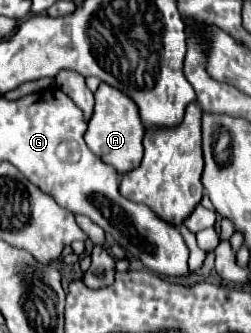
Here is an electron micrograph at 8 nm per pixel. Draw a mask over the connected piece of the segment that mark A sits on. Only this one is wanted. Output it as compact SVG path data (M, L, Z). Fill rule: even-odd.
M100 83L94 95L96 95L96 105L94 105L94 115L88 123L86 143L92 153L96 153L104 163L110 163L112 167L116 167L120 175L124 175L130 169L138 167L144 155L144 147L142 147L144 125L138 113L138 105L128 95L106 83Z

